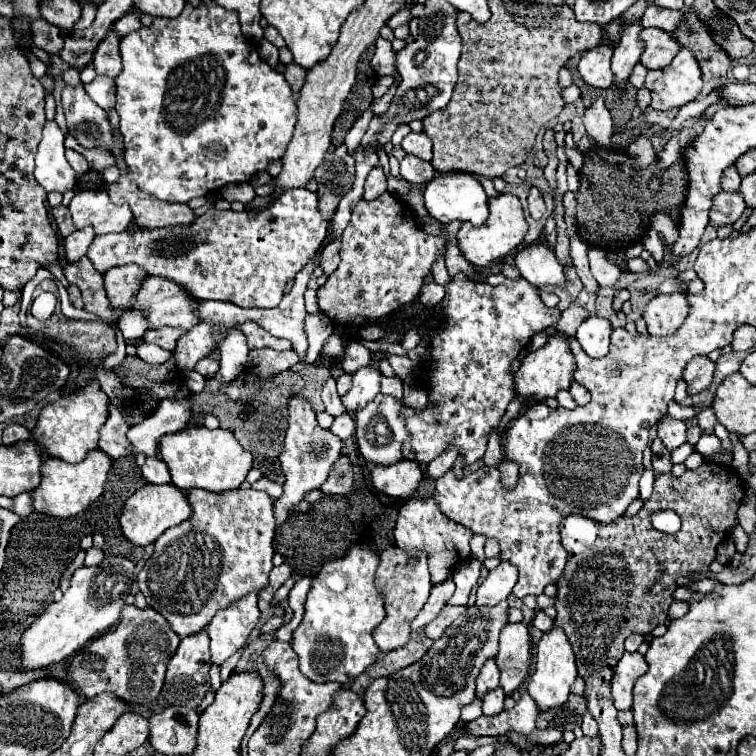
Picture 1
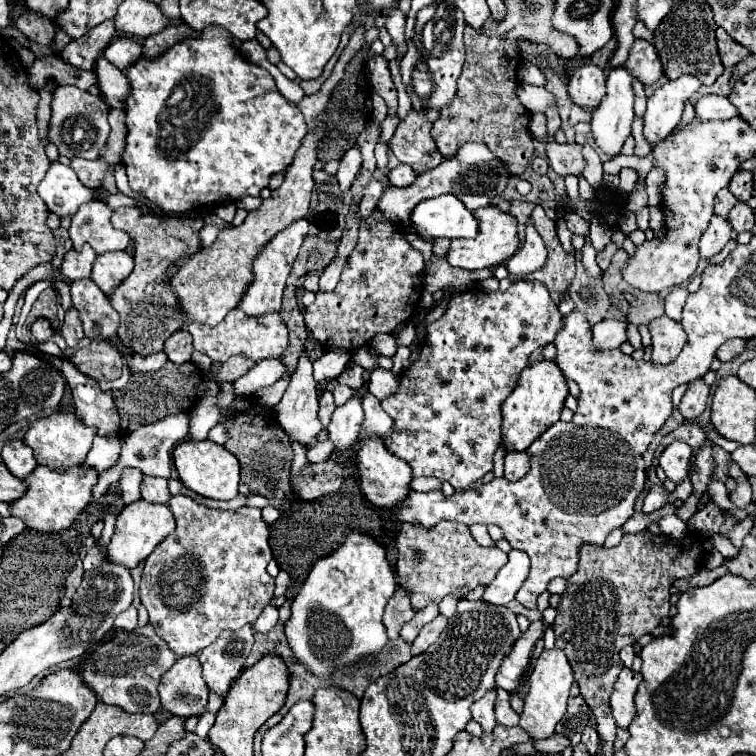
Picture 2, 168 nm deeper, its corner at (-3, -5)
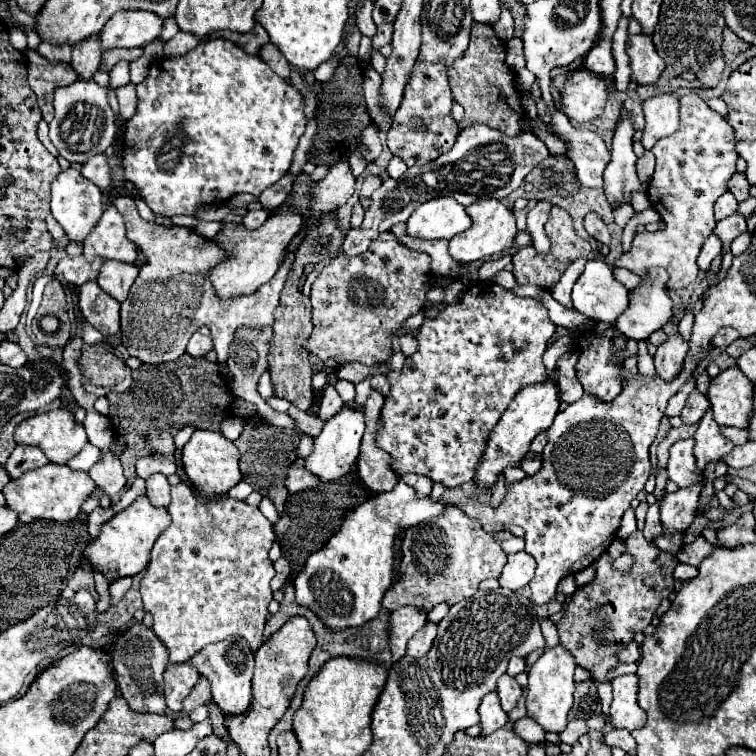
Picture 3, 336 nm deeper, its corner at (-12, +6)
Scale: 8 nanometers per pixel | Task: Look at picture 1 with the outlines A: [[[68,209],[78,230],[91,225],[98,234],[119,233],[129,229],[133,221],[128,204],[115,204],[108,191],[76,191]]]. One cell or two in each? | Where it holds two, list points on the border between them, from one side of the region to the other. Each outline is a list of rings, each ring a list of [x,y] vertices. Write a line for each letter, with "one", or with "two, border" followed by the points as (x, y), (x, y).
A: one

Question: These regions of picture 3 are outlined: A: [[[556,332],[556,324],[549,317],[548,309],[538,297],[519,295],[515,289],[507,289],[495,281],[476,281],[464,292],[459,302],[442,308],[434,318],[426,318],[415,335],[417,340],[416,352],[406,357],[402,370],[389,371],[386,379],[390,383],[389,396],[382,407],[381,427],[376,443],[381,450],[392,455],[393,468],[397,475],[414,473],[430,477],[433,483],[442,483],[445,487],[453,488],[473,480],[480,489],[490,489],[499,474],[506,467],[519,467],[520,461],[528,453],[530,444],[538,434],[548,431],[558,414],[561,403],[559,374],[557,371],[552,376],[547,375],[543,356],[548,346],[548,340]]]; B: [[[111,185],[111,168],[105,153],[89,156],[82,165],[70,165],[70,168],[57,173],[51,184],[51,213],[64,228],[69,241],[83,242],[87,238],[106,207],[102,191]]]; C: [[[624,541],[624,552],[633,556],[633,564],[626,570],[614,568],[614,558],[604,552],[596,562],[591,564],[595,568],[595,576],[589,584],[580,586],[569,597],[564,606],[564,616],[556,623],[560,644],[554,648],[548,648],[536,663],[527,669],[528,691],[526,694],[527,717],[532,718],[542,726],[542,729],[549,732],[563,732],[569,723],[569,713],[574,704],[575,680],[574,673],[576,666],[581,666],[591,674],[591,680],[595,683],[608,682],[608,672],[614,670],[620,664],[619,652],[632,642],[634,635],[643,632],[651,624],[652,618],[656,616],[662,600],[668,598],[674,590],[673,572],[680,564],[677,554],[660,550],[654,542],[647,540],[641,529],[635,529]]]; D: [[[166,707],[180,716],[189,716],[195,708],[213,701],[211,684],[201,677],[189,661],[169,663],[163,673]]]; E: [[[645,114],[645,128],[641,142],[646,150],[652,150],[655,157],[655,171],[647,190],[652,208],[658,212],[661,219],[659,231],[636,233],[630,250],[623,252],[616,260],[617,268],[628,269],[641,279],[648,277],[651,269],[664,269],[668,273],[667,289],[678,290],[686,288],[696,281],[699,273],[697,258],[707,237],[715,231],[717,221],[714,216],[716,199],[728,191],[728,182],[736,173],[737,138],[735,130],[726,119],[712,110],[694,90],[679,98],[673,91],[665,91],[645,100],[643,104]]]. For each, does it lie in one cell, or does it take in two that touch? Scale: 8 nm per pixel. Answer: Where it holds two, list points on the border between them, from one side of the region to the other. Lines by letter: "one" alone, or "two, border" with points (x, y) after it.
A: two, border (547, 375), (542, 381), (524, 385), (513, 396), (487, 438), (473, 479)
B: two, border (78, 166), (79, 170), (101, 191)
C: two, border (560, 644), (572, 654), (576, 665)
D: two, border (201, 677), (182, 701), (180, 713)
E: two, border (680, 98), (678, 127), (672, 133), (662, 137), (650, 148)

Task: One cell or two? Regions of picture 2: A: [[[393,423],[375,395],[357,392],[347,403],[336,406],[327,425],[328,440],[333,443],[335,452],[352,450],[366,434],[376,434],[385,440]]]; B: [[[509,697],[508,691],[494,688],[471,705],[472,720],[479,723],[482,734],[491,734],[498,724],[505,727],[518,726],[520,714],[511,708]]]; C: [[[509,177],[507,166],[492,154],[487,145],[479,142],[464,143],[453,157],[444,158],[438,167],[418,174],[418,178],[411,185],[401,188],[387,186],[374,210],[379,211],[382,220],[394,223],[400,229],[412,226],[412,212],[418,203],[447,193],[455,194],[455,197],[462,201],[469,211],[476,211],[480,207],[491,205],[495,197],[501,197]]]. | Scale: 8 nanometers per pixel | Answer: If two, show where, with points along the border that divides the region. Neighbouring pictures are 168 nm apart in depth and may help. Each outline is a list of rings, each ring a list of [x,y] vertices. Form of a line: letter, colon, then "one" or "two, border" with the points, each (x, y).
A: two, border (361, 393), (361, 405), (364, 416), (359, 431), (360, 437)
B: two, border (496, 688), (493, 710), (494, 717), (498, 723)
C: one

